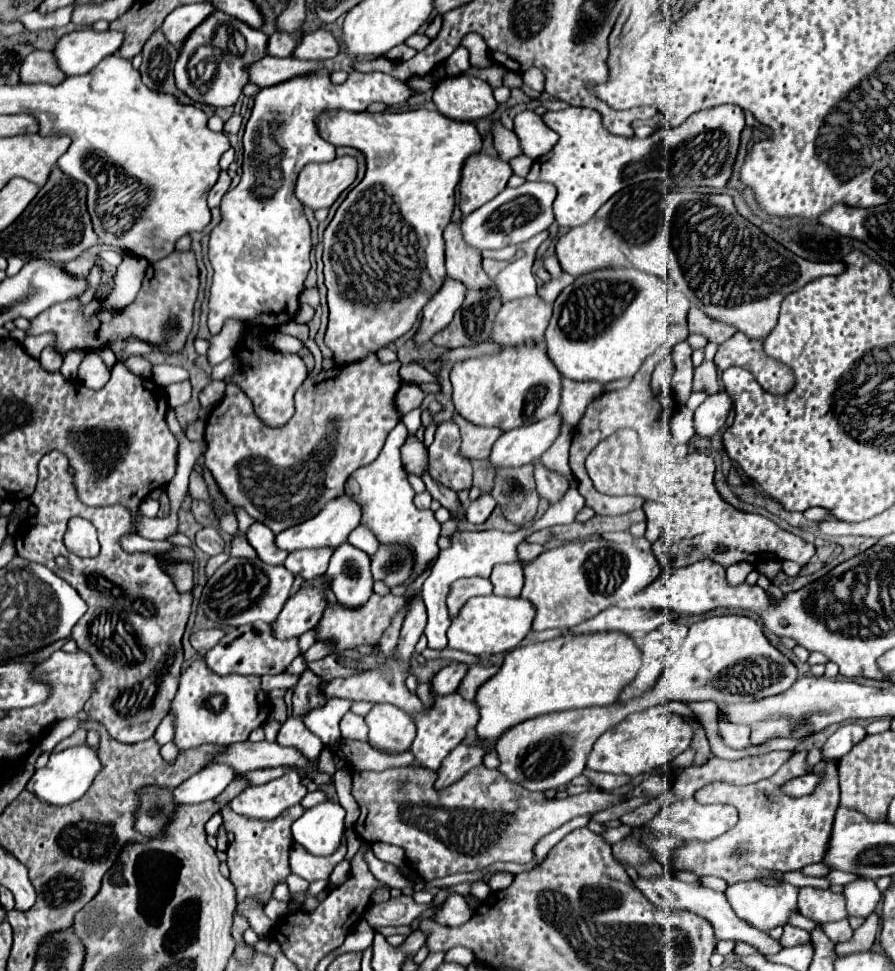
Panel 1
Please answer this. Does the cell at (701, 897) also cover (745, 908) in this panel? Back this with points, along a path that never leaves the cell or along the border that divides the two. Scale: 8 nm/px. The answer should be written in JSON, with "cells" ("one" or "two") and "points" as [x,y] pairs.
{"cells":"two","points":[[725,892],[730,906],[732,906],[740,920],[749,924],[749,927],[756,928],[757,931],[768,933]]}

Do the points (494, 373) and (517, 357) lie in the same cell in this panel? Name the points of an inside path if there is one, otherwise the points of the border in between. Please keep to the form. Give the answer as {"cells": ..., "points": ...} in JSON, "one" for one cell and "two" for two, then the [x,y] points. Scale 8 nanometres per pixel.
{"cells":"one","points":[[503,360]]}

